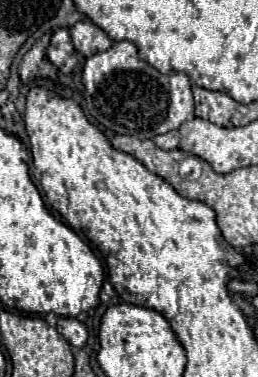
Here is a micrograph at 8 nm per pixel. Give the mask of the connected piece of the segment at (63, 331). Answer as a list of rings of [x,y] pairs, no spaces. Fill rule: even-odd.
[[[59,316],[57,318],[57,332],[71,344],[77,348],[83,348],[87,342],[87,328],[83,322],[79,322],[77,318],[65,318]]]

